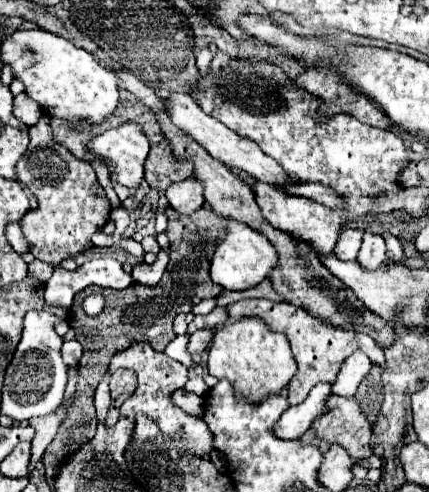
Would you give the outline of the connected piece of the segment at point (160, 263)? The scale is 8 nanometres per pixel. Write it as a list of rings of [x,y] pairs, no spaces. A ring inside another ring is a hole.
[[[160,249],[158,253],[158,259],[156,263],[148,265],[148,263],[138,263],[134,269],[132,269],[132,277],[136,283],[142,283],[142,285],[156,285],[168,265],[168,259],[170,259],[170,249]]]

